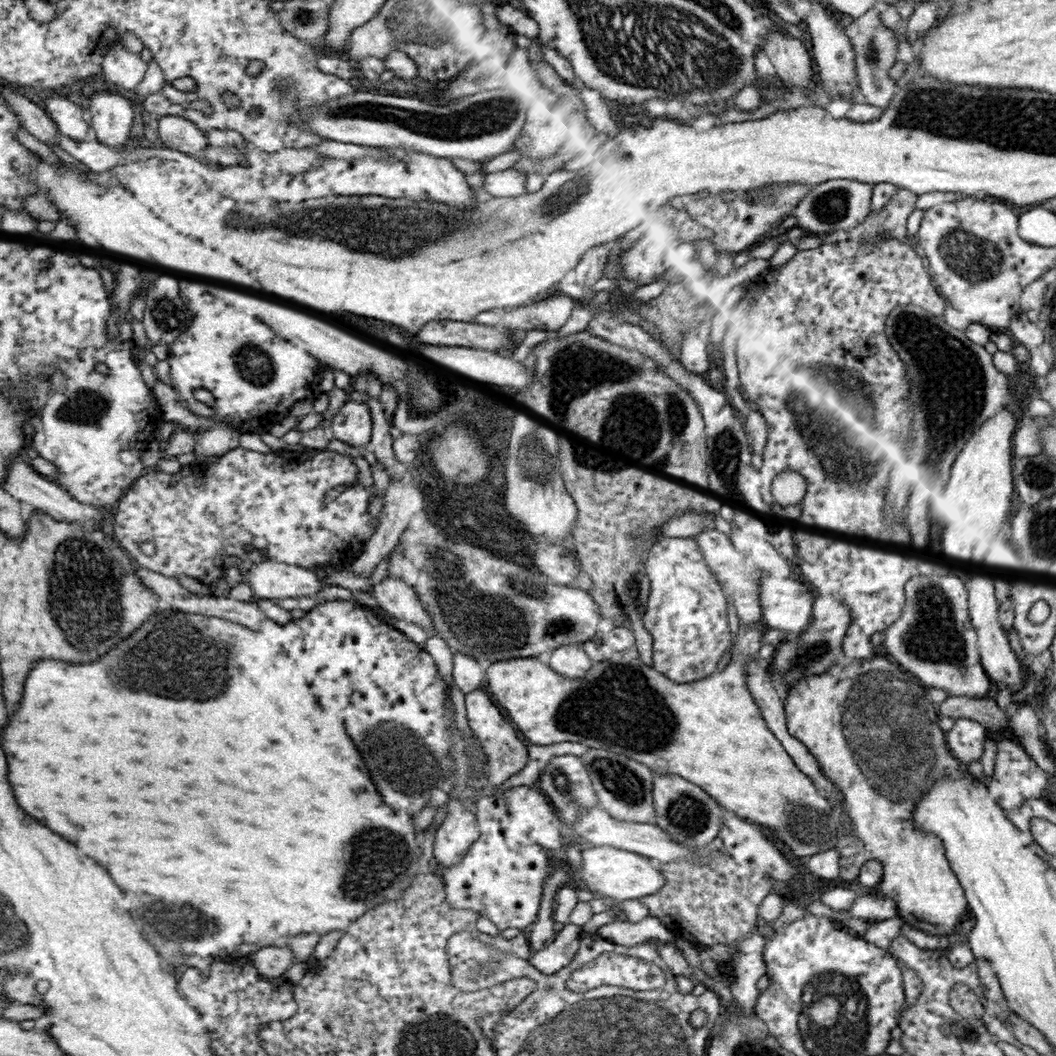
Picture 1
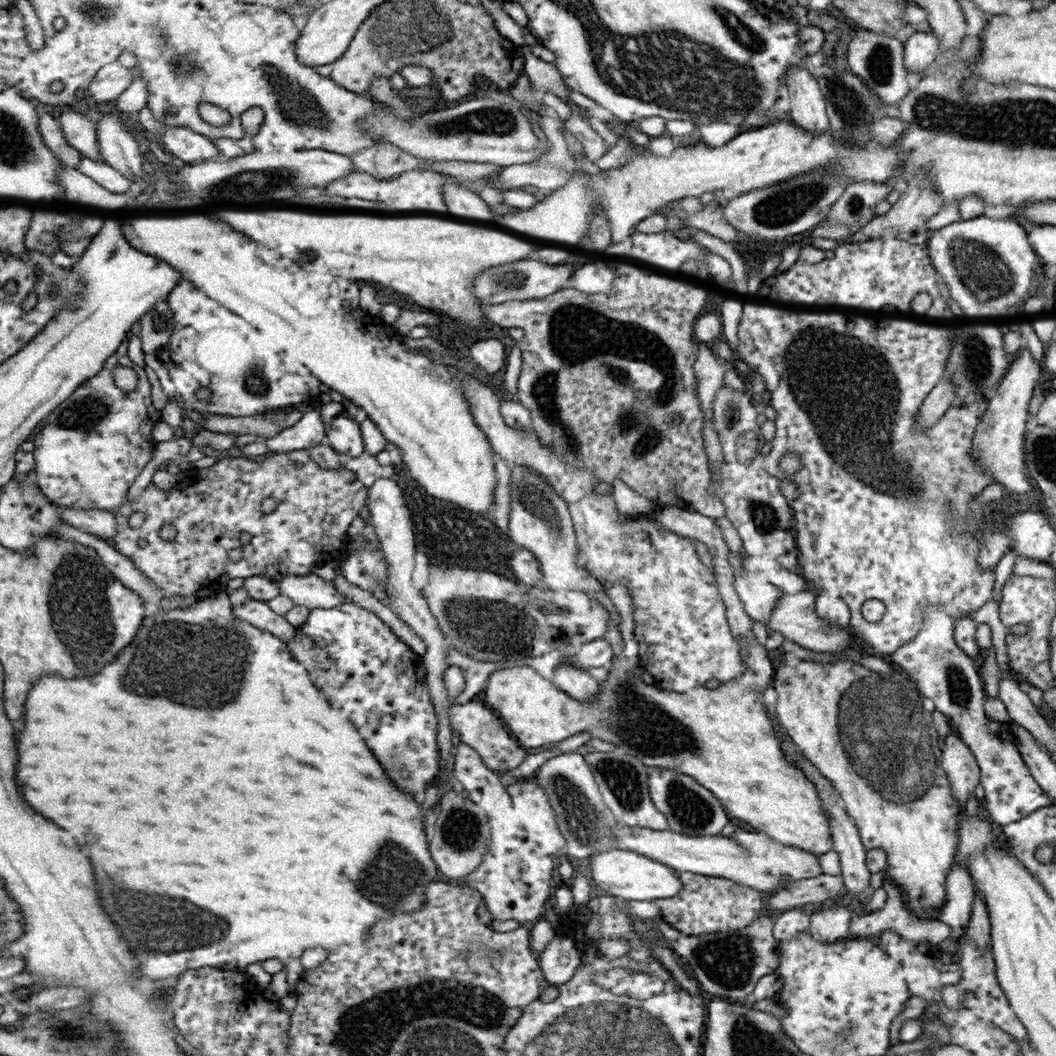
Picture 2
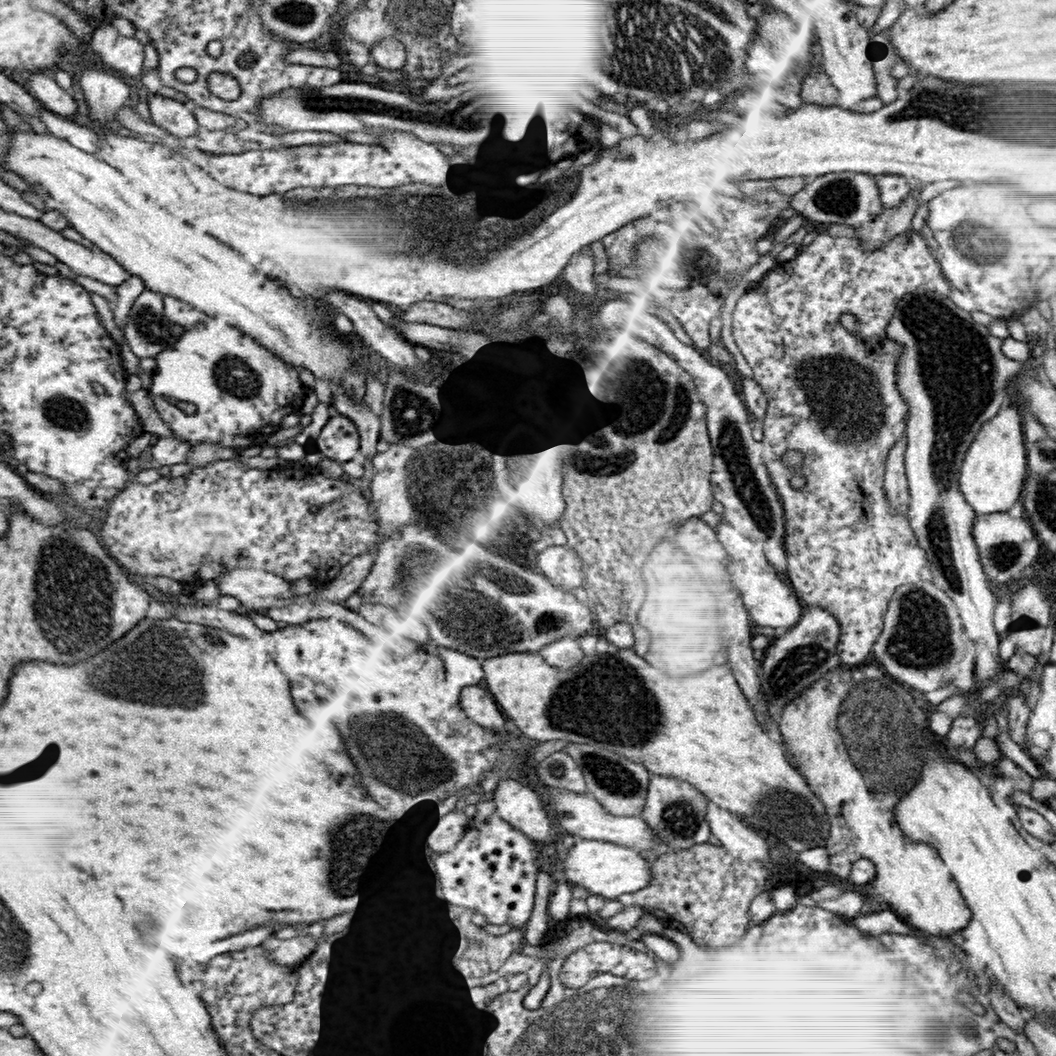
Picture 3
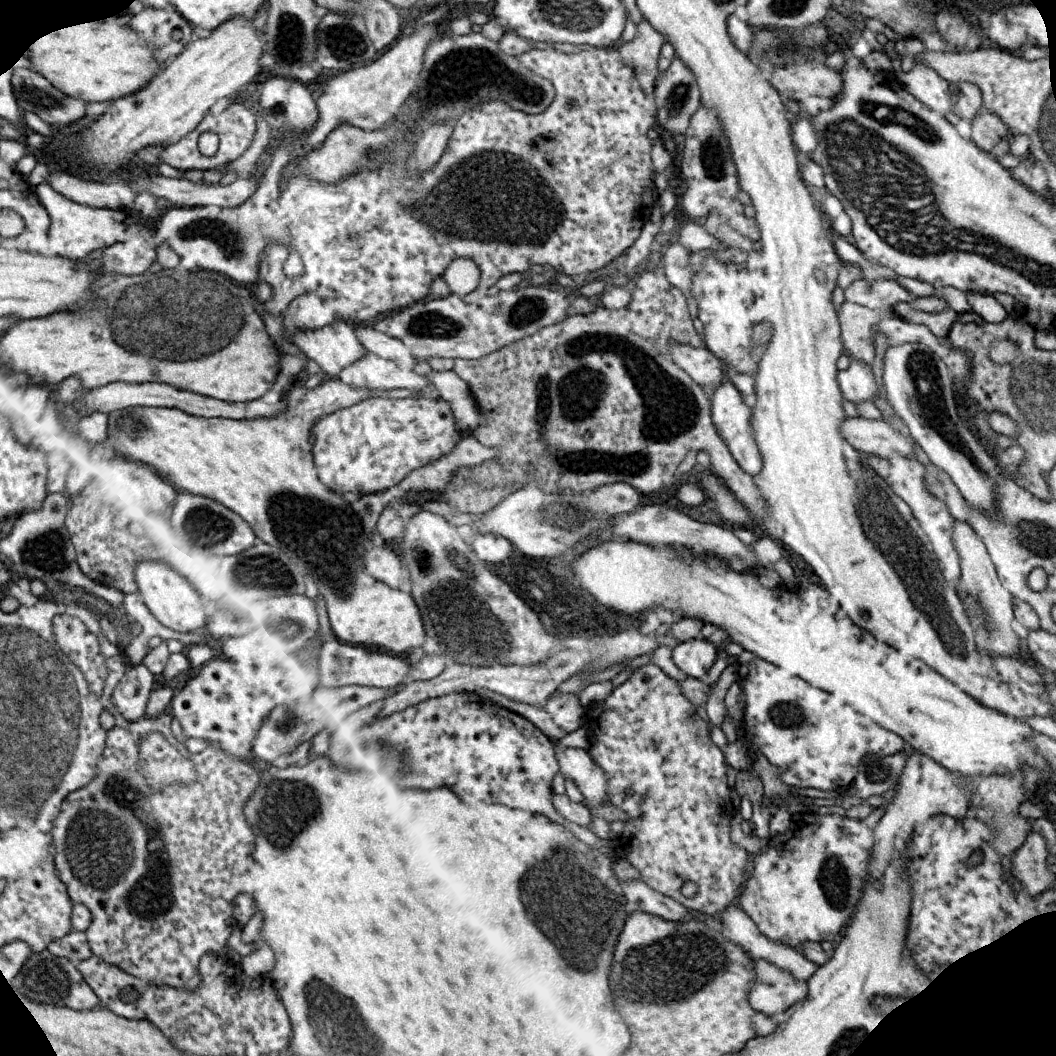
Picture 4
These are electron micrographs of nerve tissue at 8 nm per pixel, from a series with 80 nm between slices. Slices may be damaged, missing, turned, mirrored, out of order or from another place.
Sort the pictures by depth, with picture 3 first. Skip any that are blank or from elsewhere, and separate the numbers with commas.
3, 1, 4, 2

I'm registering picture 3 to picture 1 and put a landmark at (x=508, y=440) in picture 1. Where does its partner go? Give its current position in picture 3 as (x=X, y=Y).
(x=494, y=460)

